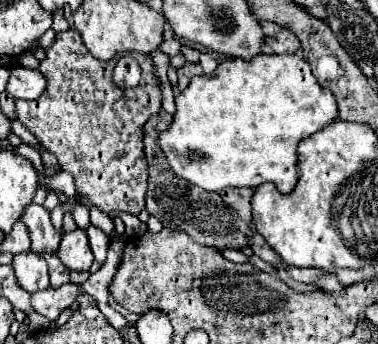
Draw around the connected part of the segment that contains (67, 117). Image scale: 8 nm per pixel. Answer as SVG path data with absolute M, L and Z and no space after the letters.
M76 30L56 34L56 42L46 48L46 58L40 62L40 72L48 80L48 88L38 100L16 100L18 120L46 146L60 162L60 168L70 172L76 180L78 194L86 196L90 204L98 206L102 212L128 212L138 216L144 210L144 194L148 186L148 164L144 158L144 124L160 112L160 88L152 74L152 58L146 54L132 52L142 70L142 80L132 90L122 90L112 80L112 70L116 60L100 62L84 46Z

